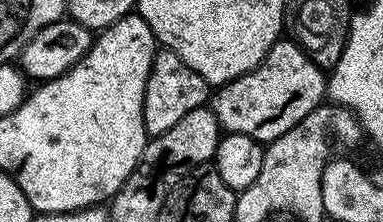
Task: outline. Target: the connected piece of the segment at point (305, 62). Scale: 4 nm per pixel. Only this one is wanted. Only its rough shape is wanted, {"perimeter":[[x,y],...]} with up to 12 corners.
{"perimeter":[[293,40],[217,86],[226,133],[269,143],[323,104],[328,77]]}

